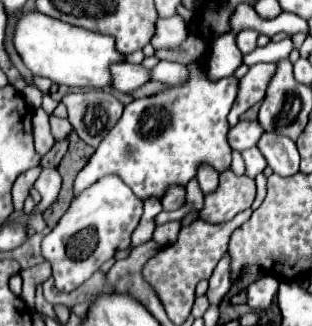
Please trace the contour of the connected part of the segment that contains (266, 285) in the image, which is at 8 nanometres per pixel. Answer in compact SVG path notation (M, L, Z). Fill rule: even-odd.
M261 276L257 282L249 286L247 304L251 310L269 310L279 290L279 280L275 276Z

